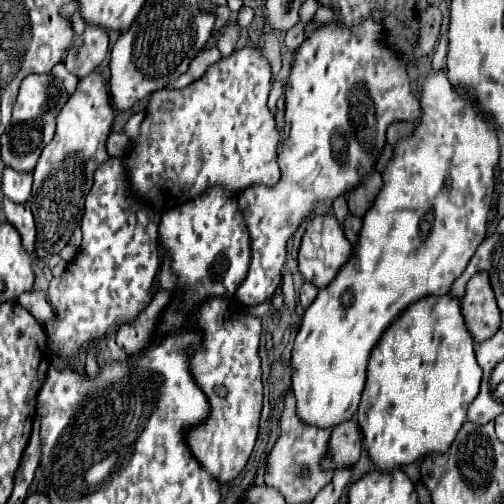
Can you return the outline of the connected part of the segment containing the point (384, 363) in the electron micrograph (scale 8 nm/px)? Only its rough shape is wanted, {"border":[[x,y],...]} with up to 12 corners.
{"border":[[461,303],[409,305],[357,421],[381,469],[445,453],[479,393]]}

